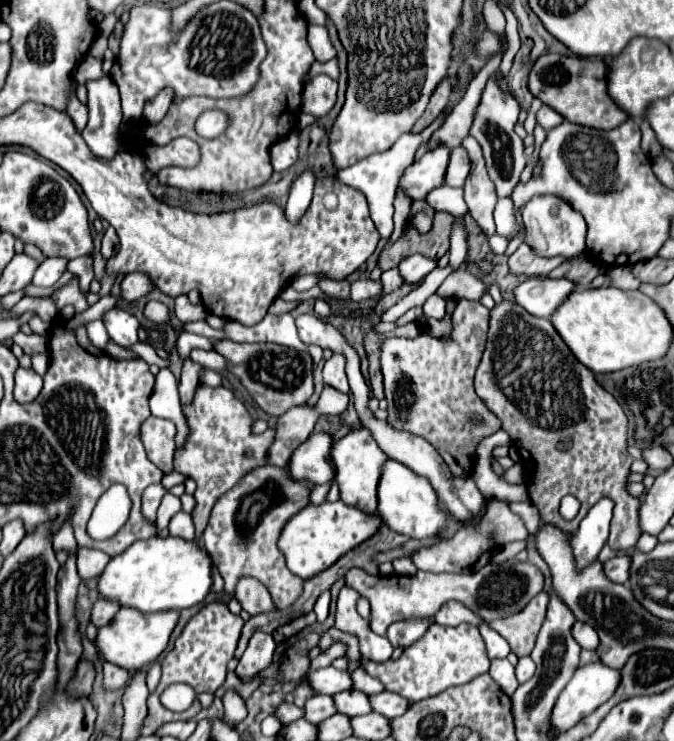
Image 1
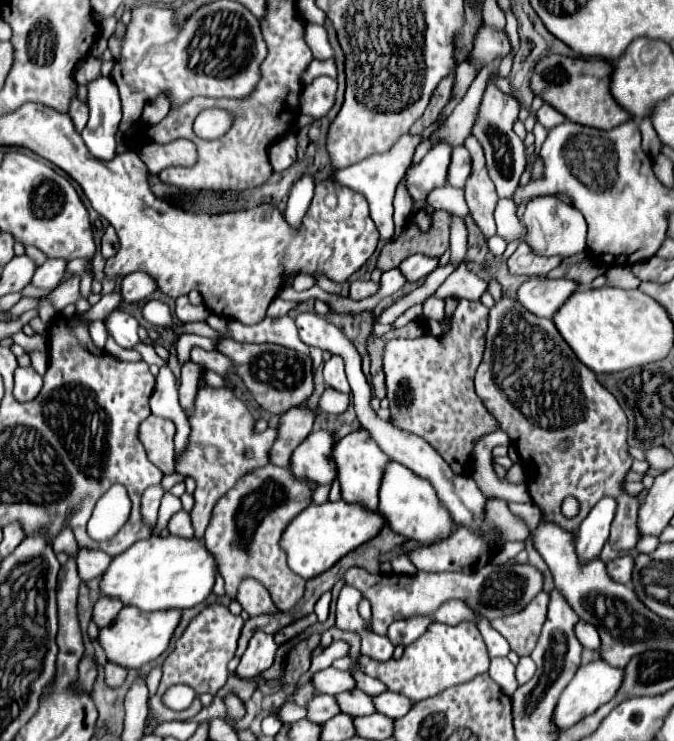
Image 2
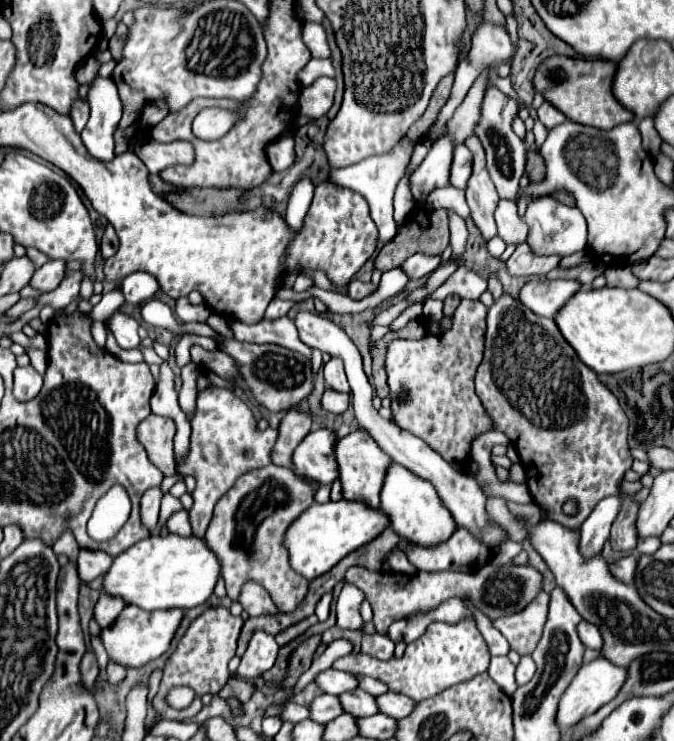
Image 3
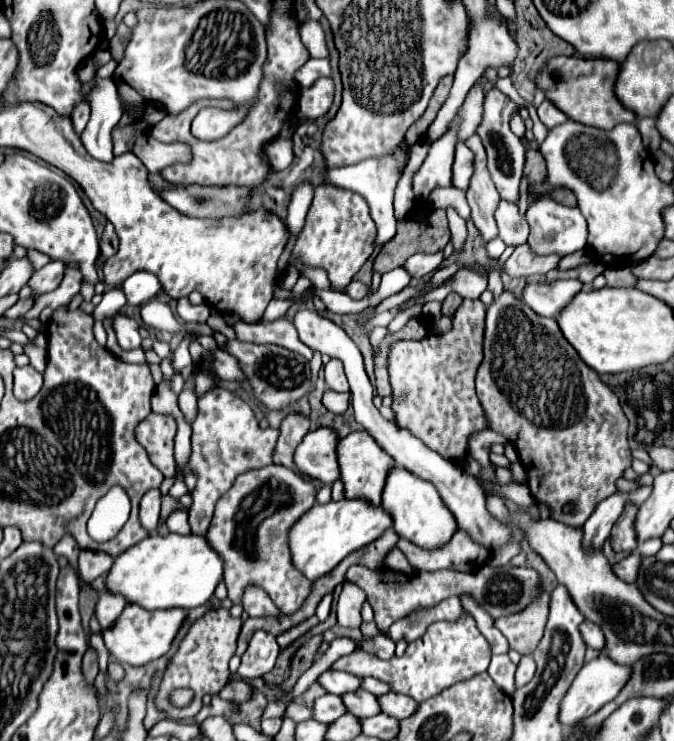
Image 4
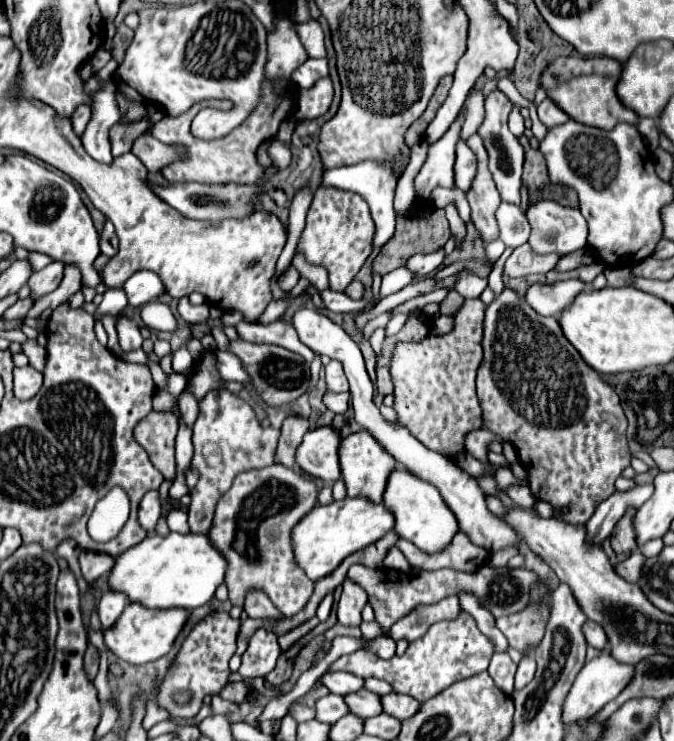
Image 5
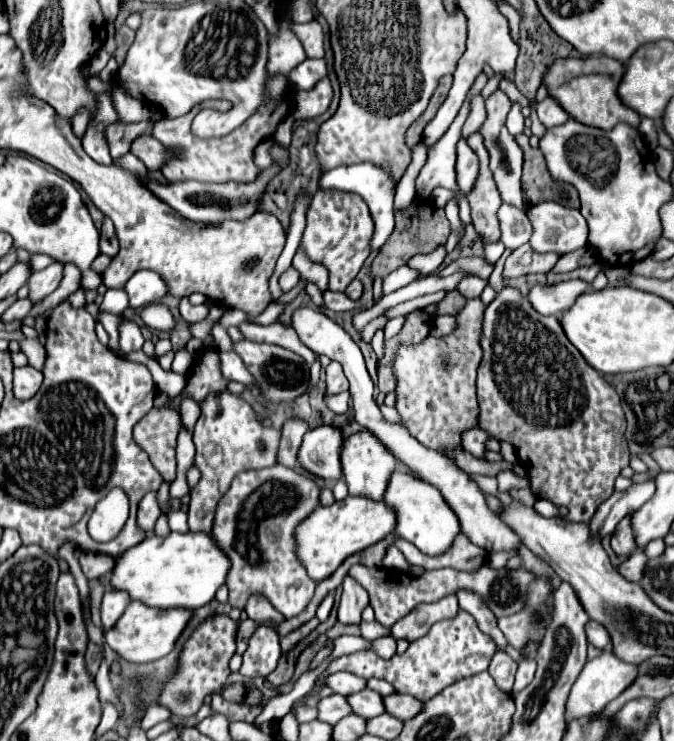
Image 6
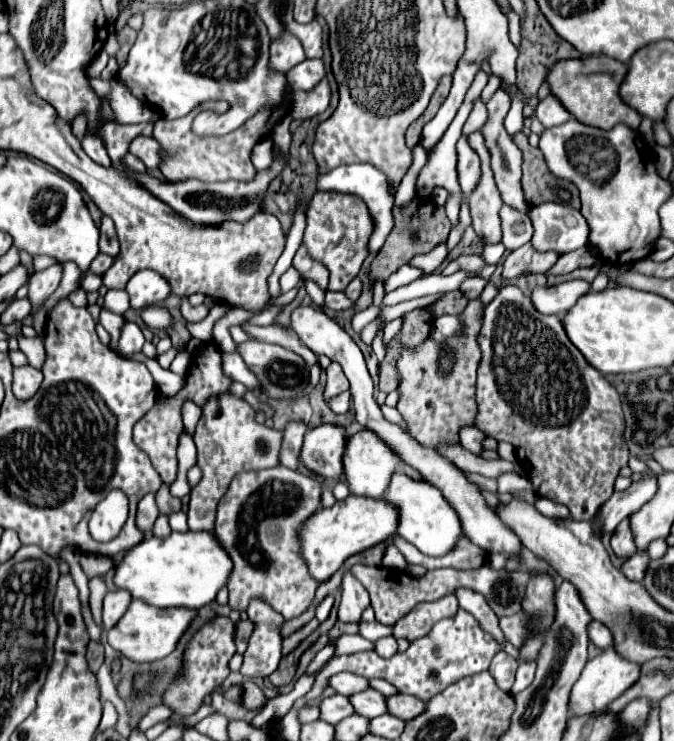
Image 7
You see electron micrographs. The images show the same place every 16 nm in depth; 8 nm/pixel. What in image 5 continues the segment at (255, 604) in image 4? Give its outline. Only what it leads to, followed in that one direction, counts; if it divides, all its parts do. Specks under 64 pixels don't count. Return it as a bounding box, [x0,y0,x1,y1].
[244,592,280,618]

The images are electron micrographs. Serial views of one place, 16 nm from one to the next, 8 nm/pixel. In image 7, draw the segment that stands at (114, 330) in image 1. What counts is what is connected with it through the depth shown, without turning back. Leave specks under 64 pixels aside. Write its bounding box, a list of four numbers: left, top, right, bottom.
[118,322,144,356]

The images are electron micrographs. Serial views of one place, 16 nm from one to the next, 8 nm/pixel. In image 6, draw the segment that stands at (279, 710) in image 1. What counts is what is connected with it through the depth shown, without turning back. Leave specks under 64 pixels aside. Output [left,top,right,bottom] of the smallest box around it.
[292,706,316,722]

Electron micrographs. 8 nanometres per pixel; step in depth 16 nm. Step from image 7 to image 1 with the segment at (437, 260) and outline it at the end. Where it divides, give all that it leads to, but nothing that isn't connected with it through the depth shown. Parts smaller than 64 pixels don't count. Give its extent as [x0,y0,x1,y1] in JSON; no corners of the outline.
[398,254,436,284]

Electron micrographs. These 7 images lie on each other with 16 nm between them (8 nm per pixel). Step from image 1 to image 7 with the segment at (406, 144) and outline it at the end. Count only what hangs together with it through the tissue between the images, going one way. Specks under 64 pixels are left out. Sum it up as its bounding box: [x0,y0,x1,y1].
[318,164,394,252]

